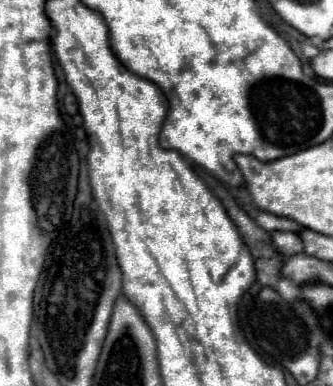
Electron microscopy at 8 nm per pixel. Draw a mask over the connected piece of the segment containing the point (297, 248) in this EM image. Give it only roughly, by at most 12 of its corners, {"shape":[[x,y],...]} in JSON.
{"shape":[[271,232],[277,252],[287,258],[303,252],[295,232]]}

